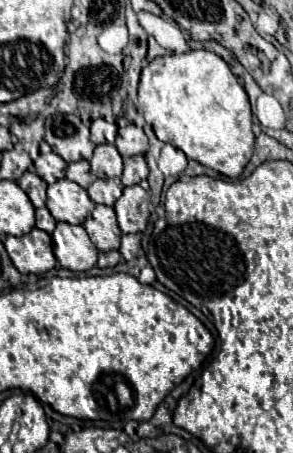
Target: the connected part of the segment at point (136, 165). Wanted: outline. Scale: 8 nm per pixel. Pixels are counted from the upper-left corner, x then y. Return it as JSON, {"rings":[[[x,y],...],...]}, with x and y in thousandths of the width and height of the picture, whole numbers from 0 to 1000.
{"rings":[[[454,344],[454,349],[427,349],[427,371],[413,384],[413,402],[420,411],[454,411],[474,406],[481,397],[495,397],[509,389],[509,371],[488,344]]]}

